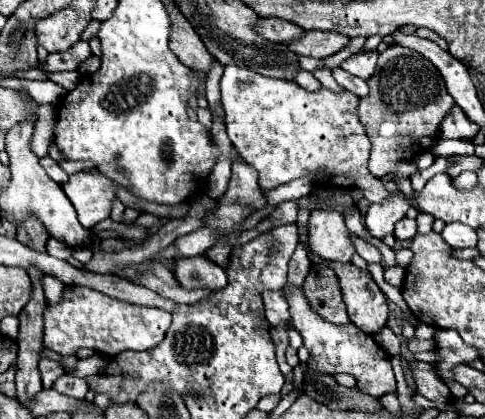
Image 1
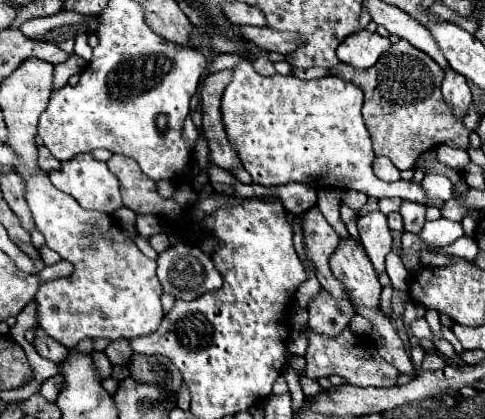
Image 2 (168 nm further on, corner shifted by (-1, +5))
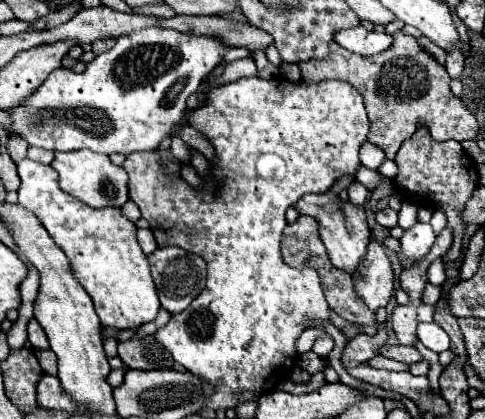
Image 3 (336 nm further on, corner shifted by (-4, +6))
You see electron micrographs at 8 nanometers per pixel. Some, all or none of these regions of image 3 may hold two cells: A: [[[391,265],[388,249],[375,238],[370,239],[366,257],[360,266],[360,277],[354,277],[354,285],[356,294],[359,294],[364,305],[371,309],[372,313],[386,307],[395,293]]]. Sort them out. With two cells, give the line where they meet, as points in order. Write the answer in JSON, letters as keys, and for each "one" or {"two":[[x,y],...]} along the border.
{"A":"one"}

